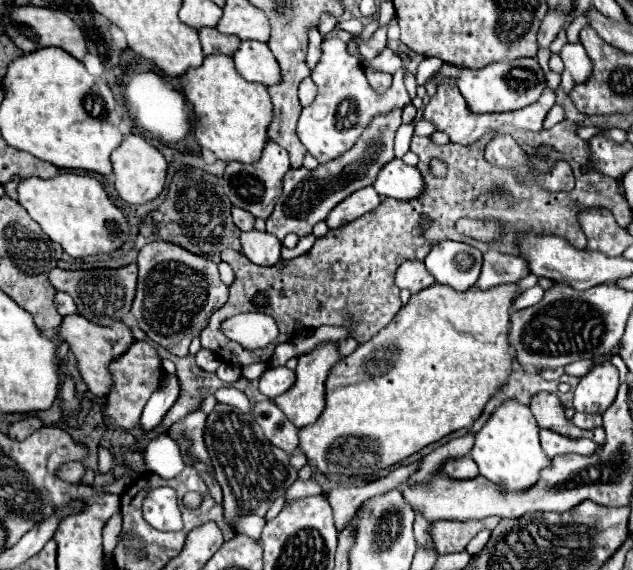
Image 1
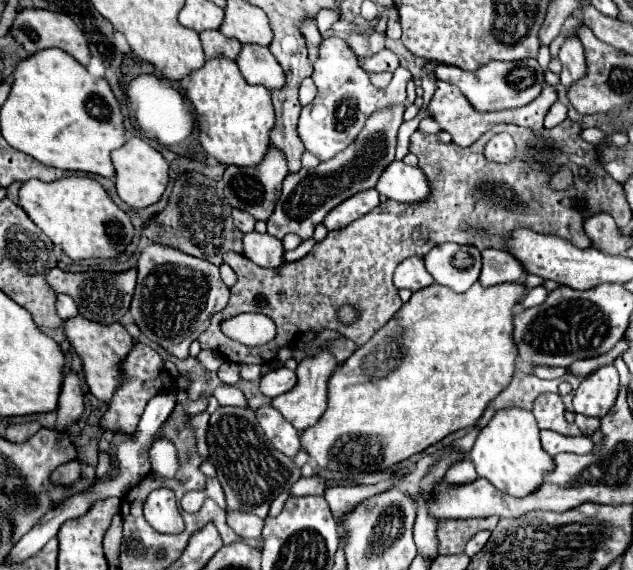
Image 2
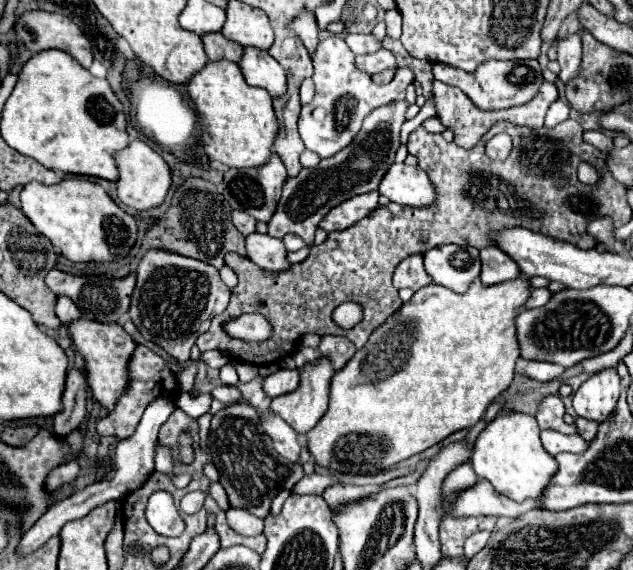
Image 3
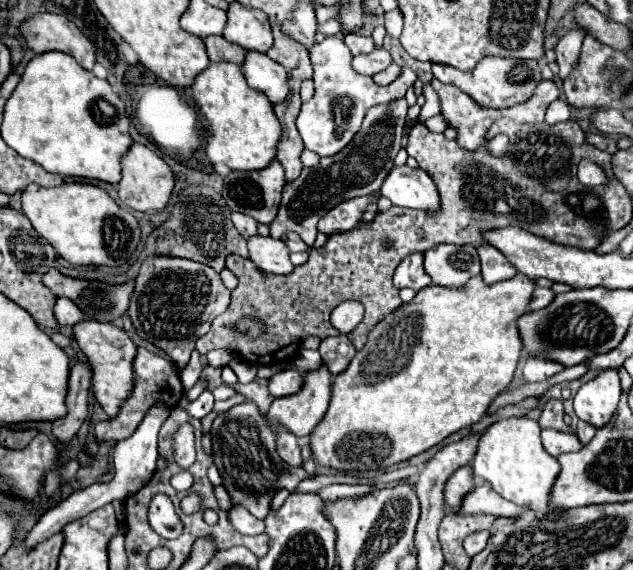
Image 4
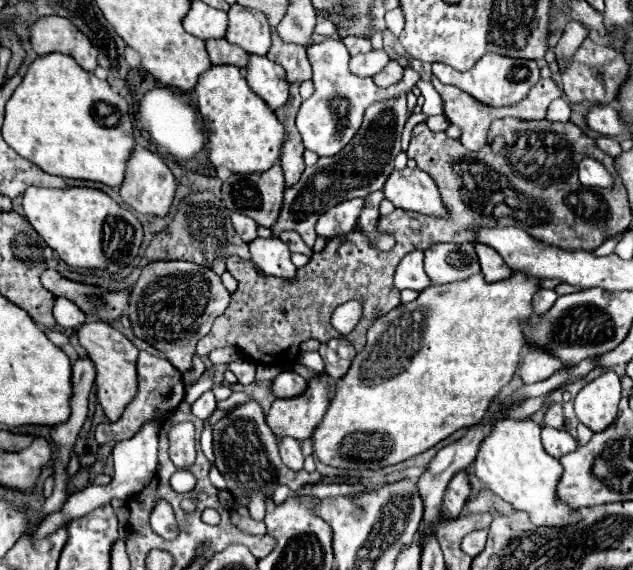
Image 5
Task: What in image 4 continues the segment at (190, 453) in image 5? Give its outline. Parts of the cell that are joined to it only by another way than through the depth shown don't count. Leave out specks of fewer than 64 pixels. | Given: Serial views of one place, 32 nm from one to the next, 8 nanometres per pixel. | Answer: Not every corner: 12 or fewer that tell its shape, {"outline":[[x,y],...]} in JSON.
{"outline":[[184,424],[174,436],[174,460],[188,468],[196,460],[194,434]]}

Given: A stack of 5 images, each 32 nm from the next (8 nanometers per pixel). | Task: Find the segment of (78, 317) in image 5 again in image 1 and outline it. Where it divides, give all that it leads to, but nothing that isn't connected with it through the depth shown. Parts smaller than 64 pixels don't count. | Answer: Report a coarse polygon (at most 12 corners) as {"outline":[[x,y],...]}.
{"outline":[[56,292],[54,304],[62,316],[76,312],[66,292]]}

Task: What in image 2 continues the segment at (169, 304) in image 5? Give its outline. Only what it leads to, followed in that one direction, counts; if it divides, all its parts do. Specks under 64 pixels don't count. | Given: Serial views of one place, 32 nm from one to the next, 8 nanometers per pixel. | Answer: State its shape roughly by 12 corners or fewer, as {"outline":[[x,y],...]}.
{"outline":[[150,244],[130,314],[186,358],[230,290],[216,264]]}

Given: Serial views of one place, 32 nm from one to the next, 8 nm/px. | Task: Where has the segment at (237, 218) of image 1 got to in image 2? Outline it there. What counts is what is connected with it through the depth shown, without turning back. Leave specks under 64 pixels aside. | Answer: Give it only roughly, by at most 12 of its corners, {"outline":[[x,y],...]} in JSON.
{"outline":[[232,210],[234,224],[246,234],[254,230],[254,216]]}

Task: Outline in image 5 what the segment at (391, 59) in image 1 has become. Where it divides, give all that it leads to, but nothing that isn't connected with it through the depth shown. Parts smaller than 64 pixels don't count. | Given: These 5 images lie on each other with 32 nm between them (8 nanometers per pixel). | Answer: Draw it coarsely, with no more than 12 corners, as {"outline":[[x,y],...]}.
{"outline":[[384,50],[358,54],[350,60],[356,76],[374,76],[384,70],[390,56]]}

